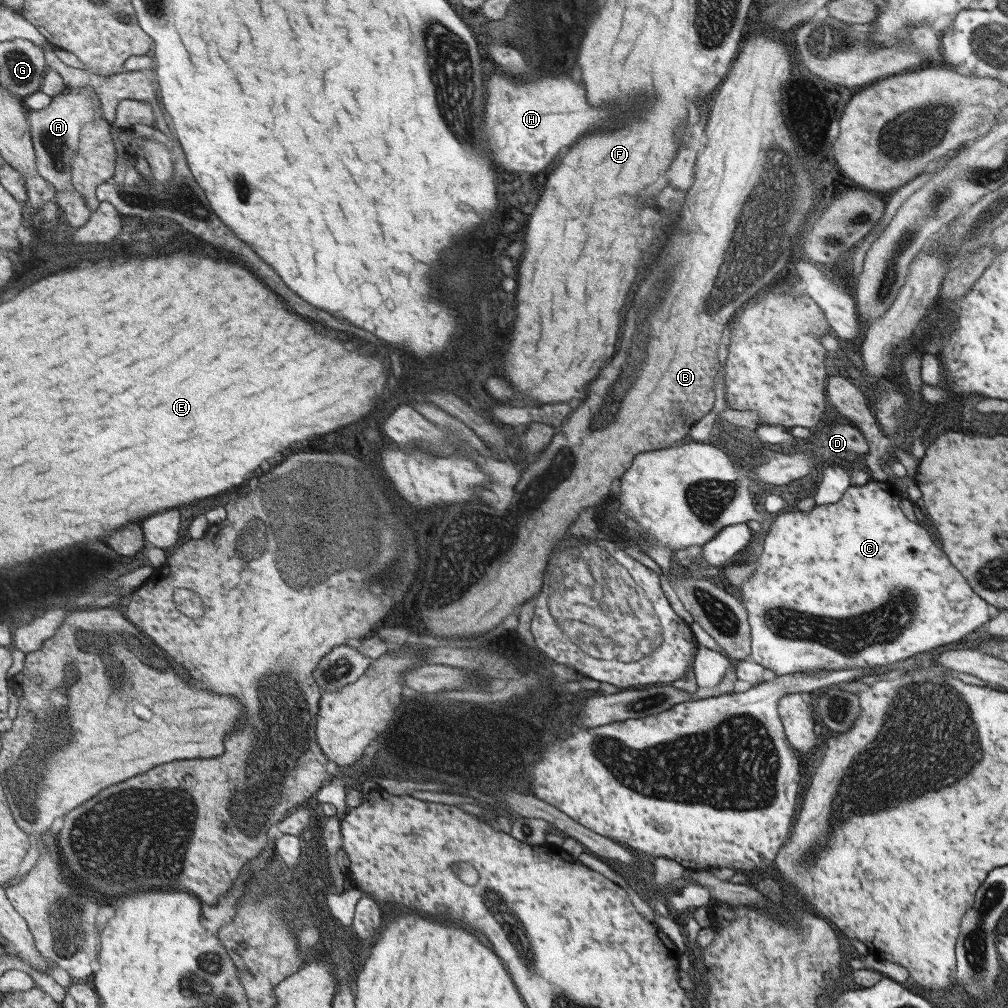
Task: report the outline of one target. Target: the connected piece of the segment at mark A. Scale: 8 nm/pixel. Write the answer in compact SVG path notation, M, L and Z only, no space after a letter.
M67 88L63 93L52 98L44 109L28 114L32 129L33 143L37 150L37 170L49 182L53 182L59 191L75 188L73 184L73 157L79 151L81 129L87 123L95 121L95 106L89 90Z

